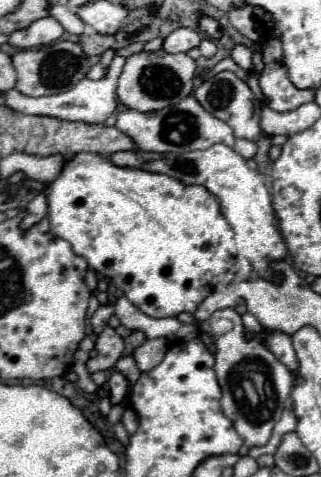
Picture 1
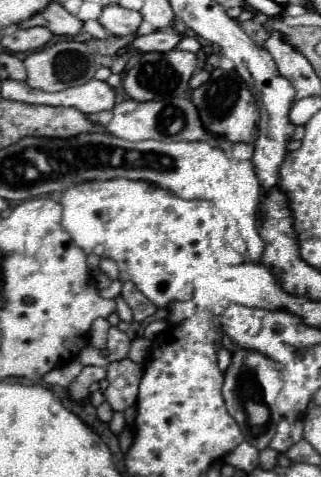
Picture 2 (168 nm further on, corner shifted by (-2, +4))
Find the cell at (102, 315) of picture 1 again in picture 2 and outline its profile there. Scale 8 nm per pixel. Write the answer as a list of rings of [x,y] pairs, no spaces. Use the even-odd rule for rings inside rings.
[[[97,319],[97,321],[93,321],[89,343],[91,343],[95,349],[105,349],[105,345],[107,345],[107,329],[109,329],[107,319]]]

